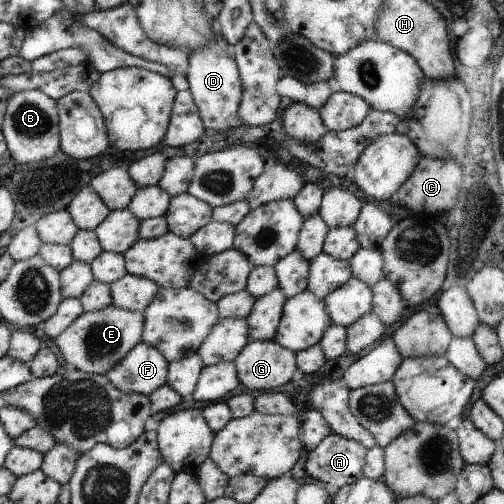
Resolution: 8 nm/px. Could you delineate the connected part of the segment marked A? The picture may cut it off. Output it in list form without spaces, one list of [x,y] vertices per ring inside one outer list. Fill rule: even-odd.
[[[331,432],[309,452],[306,473],[333,492],[363,478],[367,452],[357,441]]]

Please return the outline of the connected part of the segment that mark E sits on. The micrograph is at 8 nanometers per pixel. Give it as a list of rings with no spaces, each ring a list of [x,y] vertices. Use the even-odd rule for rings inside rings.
[[[113,304],[109,308],[86,311],[71,328],[57,340],[59,350],[69,366],[89,374],[108,375],[113,372],[145,340],[145,314]]]

